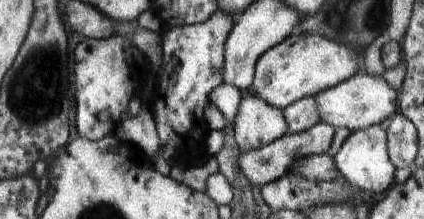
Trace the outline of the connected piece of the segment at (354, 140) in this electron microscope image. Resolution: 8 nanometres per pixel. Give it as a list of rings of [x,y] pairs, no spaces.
[[[374,125],[352,133],[342,143],[333,158],[336,168],[344,176],[346,182],[356,186],[360,191],[380,194],[387,192],[395,182],[396,169],[388,156],[388,138],[386,130],[380,125]]]

